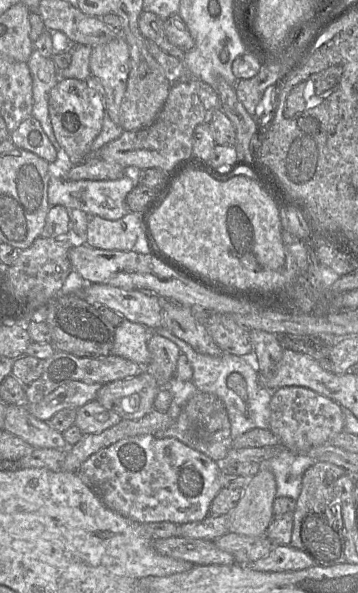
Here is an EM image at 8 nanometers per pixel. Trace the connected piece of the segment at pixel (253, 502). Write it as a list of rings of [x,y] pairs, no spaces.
[[[261,467],[244,487],[236,506],[226,514],[228,532],[249,537],[265,535],[273,519],[275,498],[274,475],[267,467]]]

